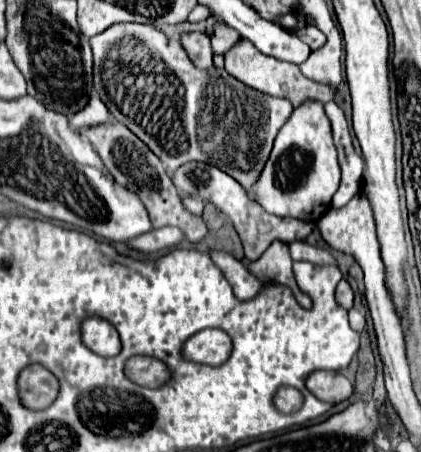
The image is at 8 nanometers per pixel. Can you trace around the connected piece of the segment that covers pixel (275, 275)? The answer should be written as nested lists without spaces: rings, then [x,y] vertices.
[[[275,240],[269,248],[267,248],[267,270],[263,270],[263,282],[271,282],[271,284],[283,284],[287,288],[291,288],[295,300],[303,306],[303,308],[311,308],[313,302],[307,294],[303,294],[295,282],[293,270],[291,270],[291,256],[289,256],[289,246],[281,240]]]

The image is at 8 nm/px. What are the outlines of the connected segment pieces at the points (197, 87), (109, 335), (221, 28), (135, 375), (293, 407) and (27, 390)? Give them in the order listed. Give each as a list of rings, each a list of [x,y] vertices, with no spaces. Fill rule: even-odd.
[[[113,24],[91,38],[91,50],[95,92],[101,96],[115,120],[123,122],[161,158],[167,174],[173,174],[181,164],[191,160],[207,164],[211,162],[213,166],[233,176],[247,192],[253,188],[265,162],[269,160],[273,140],[281,130],[281,124],[285,124],[293,112],[289,100],[247,88],[243,82],[227,74],[225,68],[197,68],[191,64],[179,40],[167,38],[151,24]]]
[[[87,318],[83,322],[83,342],[101,356],[115,356],[121,350],[119,334],[101,318]]]
[[[219,20],[213,28],[213,36],[211,36],[211,44],[213,44],[213,52],[221,52],[225,54],[237,40],[239,40],[239,32],[231,26],[227,26],[223,20]]]
[[[131,356],[125,362],[125,374],[134,383],[147,388],[159,388],[171,378],[167,364],[149,356]]]
[[[283,386],[275,392],[275,398],[273,398],[273,404],[279,412],[283,414],[291,414],[291,412],[297,412],[301,406],[303,406],[303,394],[297,390],[297,388],[291,388],[291,386]]]
[[[31,364],[21,370],[17,378],[17,390],[19,400],[25,408],[45,410],[57,398],[59,382],[47,368]]]

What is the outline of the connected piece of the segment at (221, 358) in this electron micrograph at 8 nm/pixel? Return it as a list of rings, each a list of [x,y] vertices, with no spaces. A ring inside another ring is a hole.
[[[201,330],[187,340],[187,346],[183,346],[183,356],[193,362],[221,366],[231,356],[231,348],[231,338],[225,332]]]

